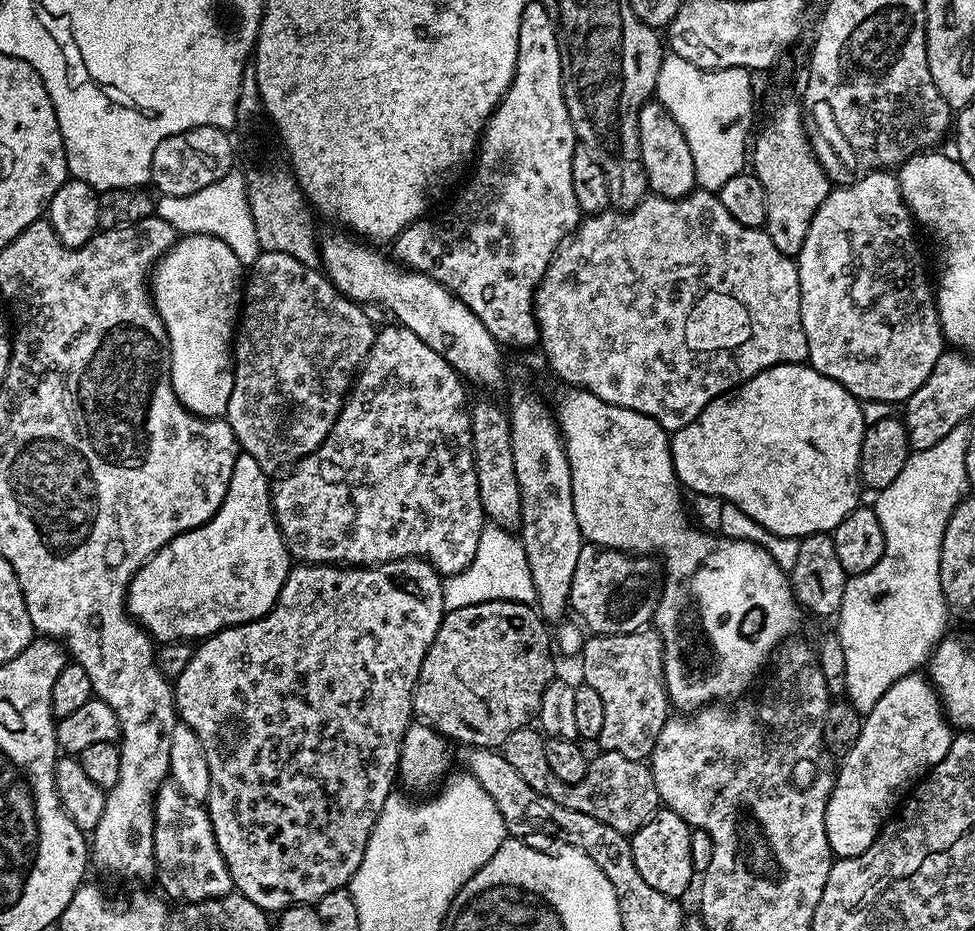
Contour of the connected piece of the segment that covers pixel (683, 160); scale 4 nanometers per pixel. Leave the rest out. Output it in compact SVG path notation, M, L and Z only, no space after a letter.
M655 98L644 104L638 114L638 142L642 150L642 166L646 170L648 186L655 195L677 200L697 187L694 157L690 155L686 134L682 134L682 126L674 122L666 106L662 106Z

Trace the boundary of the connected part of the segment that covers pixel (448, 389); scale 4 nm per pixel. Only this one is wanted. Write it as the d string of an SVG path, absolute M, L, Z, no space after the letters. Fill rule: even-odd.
M391 326L392 328L380 328L376 333L374 342L370 346L368 356L360 365L354 376L354 383L343 404L340 405L340 413L336 415L334 426L330 434L322 442L319 449L311 456L304 457L295 465L298 474L294 474L294 480L304 480L304 486L318 486L322 480L326 480L328 488L324 496L330 496L330 526L324 526L320 532L314 534L314 538L308 540L306 550L310 558L310 564L330 564L333 566L375 566L384 564L387 560L410 560L419 558L428 561L441 577L457 576L462 570L474 562L474 554L478 550L478 538L486 527L486 517L482 510L482 502L478 498L478 478L474 470L474 454L472 453L472 427L470 426L470 396L464 393L465 381L454 371L446 361L418 334L414 334L408 328Z

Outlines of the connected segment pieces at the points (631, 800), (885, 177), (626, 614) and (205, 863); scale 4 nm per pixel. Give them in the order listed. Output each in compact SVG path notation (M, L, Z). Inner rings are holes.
M529 726L514 730L510 738L502 745L506 762L522 774L522 778L538 794L558 802L558 806L566 806L566 810L578 810L578 814L590 814L590 818L598 818L598 822L606 822L606 826L614 826L614 830L625 834L637 832L661 807L658 786L652 777L651 767L645 761L622 758L622 754L607 753L608 780L601 784L585 782L567 784L562 778L556 777L550 770L550 762L546 762L544 749L545 737L535 727Z
M881 170L871 172L852 184L833 187L828 193L826 202L818 206L814 218L810 222L810 230L806 234L806 242L802 242L800 255L795 257L798 278L800 279L800 313L802 314L802 330L806 330L806 342L808 343L807 363L814 370L818 370L826 378L838 382L843 388L855 396L861 402L867 400L881 400L884 404L896 404L907 402L930 378L934 370L934 362L946 350L944 332L940 329L940 315L936 313L936 301L934 299L934 284L923 272L924 256L920 253L920 244L916 241L916 228L914 217L908 211L908 205L904 203L904 195L900 193L899 179L891 171Z
M588 542L578 554L578 566L574 570L574 582L570 586L570 598L568 599L571 611L577 612L579 623L583 625L589 633L597 636L629 636L632 632L641 631L644 624L653 619L656 615L655 603L635 604L628 597L628 584L637 584L644 588L652 580L653 561L648 558L633 558L627 552L613 552L611 550L601 550L597 545Z
M171 782L160 785L154 797L154 856L156 882L174 902L192 903L227 896L233 891L229 868L218 850L208 811L186 799Z

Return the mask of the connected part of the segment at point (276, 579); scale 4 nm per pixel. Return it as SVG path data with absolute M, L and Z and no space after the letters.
M241 451L234 462L226 498L218 511L202 526L178 534L136 571L128 584L129 616L156 642L196 642L223 628L249 624L276 607L276 599L288 577L290 553L284 545L276 517L272 514L270 476L256 459Z

